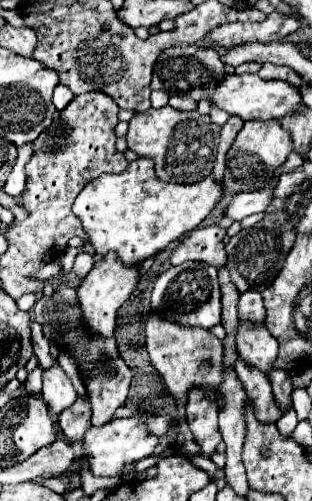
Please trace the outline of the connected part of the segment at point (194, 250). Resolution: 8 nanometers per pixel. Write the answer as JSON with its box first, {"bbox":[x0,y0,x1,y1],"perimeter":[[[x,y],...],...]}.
{"bbox":[171,226,225,268],"perimeter":[[[219,226],[199,228],[187,234],[187,238],[173,250],[171,264],[181,264],[185,260],[197,260],[215,268],[225,266],[225,248],[223,248],[225,230]]]}

